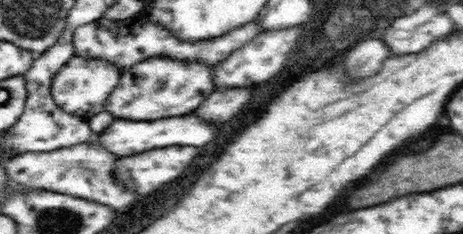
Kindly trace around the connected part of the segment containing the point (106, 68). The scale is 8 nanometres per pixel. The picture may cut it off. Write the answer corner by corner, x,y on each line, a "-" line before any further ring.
74,55
55,75
51,86
51,94
56,105
65,112
76,114
80,118
92,118
106,108
106,98
114,90
120,80
120,70
113,62
103,61
101,58
84,58

